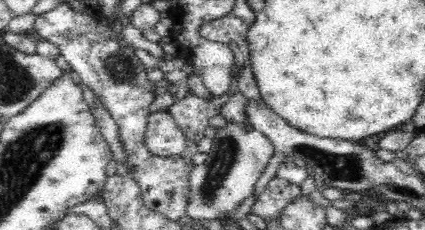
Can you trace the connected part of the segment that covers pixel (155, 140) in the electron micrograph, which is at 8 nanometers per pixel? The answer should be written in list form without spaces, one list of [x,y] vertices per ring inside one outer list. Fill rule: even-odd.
[[[167,110],[149,115],[145,146],[154,155],[165,158],[180,155],[185,150],[185,136]]]

